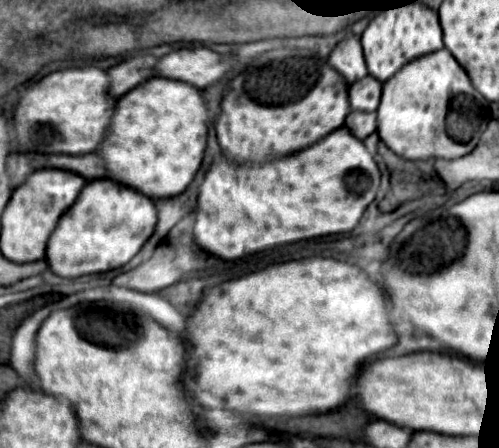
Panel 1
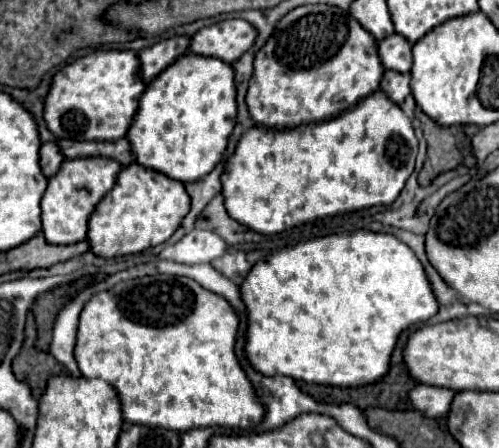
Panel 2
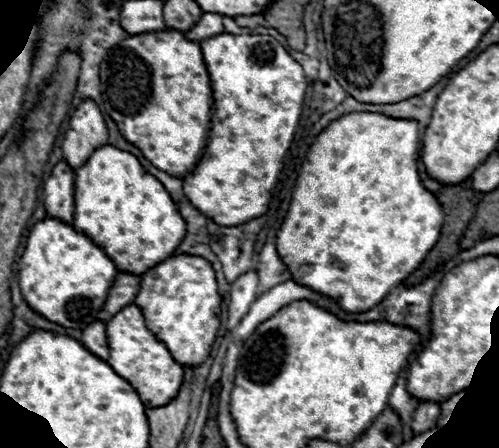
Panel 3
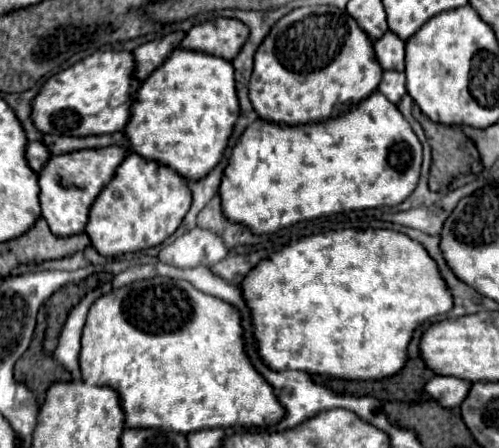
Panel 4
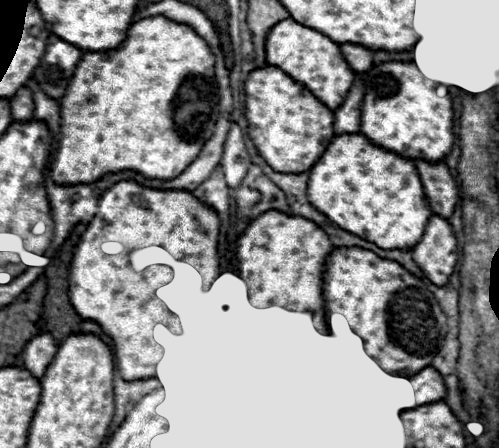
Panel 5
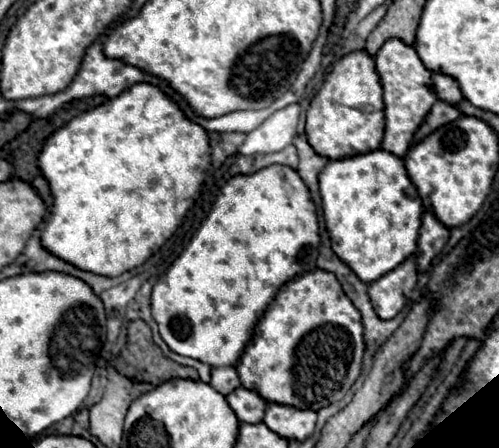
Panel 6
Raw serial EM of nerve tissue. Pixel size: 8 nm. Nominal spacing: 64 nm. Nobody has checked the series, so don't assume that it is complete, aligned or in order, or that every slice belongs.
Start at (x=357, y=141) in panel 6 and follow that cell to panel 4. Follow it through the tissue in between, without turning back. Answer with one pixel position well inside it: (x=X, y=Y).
(x=146, y=204)

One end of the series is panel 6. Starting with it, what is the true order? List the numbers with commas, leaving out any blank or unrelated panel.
6, 4, 2, 1, 5, 3

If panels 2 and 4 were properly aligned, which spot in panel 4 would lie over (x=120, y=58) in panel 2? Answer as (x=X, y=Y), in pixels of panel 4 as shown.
(x=120, y=56)

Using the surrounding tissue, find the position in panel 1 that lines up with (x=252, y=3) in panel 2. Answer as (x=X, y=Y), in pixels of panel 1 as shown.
(x=216, y=37)

